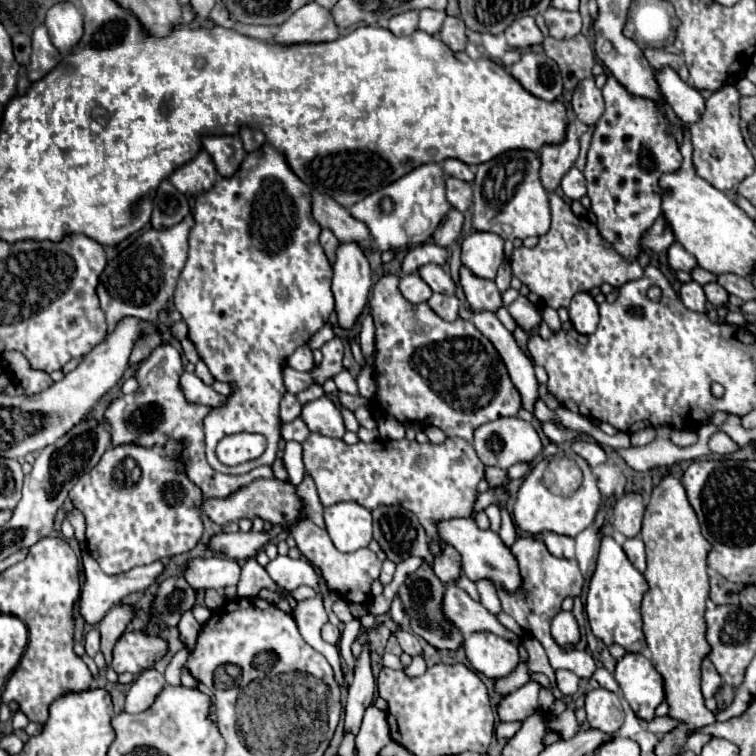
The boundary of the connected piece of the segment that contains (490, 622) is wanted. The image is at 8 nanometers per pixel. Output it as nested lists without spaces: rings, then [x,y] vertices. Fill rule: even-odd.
[[[448,586],[442,598],[442,612],[444,618],[448,622],[452,622],[464,636],[468,636],[470,632],[480,632],[480,630],[488,630],[494,632],[502,638],[510,638],[514,644],[520,642],[520,638],[516,634],[512,634],[510,630],[506,630],[494,614],[490,614],[480,602],[472,600],[464,590],[456,588],[456,586]]]

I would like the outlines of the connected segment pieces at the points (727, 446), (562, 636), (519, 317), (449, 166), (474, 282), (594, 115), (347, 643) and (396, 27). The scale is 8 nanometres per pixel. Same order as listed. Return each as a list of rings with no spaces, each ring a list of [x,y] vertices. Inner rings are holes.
[[[716,432],[716,434],[710,438],[708,446],[710,446],[710,450],[716,452],[716,454],[732,454],[732,452],[738,450],[738,444],[734,444],[724,432]]]
[[[558,612],[552,620],[552,638],[562,646],[562,648],[570,648],[580,640],[580,630],[578,630],[578,622],[574,618],[572,612]]]
[[[518,296],[518,298],[508,306],[508,312],[510,312],[512,318],[516,320],[516,324],[522,326],[526,332],[538,328],[540,320],[542,320],[542,314],[540,314],[538,306],[534,306],[526,296]]]
[[[448,158],[448,160],[442,162],[442,168],[444,168],[444,172],[448,176],[454,176],[458,180],[464,180],[464,182],[472,182],[474,180],[474,174],[470,172],[470,168],[464,162],[460,162],[460,160]]]
[[[466,266],[460,268],[460,286],[464,290],[464,296],[472,310],[498,310],[498,304],[502,304],[502,296],[492,280],[480,278],[472,274]]]
[[[584,78],[576,86],[574,98],[572,98],[572,108],[574,108],[574,114],[584,124],[594,126],[598,122],[598,118],[604,112],[604,100],[602,100],[602,92],[594,84],[594,78]]]
[[[354,618],[350,623],[346,624],[339,642],[340,655],[347,663],[350,674],[353,674],[355,664],[355,658],[352,654],[351,645],[355,641],[361,628],[362,626],[359,618]]]
[[[410,10],[410,12],[402,12],[396,14],[388,20],[388,30],[394,36],[404,36],[404,34],[412,34],[418,28],[418,12]]]

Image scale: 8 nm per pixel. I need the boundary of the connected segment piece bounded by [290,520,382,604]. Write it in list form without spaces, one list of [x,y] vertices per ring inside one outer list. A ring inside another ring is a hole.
[[[298,520],[294,524],[294,528],[290,528],[290,534],[296,540],[296,546],[302,552],[302,556],[306,556],[310,560],[310,564],[320,570],[320,574],[326,580],[328,588],[332,588],[340,598],[344,598],[348,602],[360,602],[362,604],[362,602],[368,600],[368,596],[370,596],[370,584],[372,584],[372,580],[378,578],[380,568],[382,568],[382,562],[378,560],[378,556],[372,550],[360,548],[360,550],[350,552],[350,554],[338,552],[334,548],[332,540],[328,538],[326,530],[318,528],[310,520]]]

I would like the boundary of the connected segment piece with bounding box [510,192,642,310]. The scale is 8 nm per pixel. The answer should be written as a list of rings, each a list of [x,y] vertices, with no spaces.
[[[550,194],[550,212],[552,226],[548,234],[540,238],[540,244],[534,248],[514,248],[510,256],[512,276],[516,276],[522,284],[530,288],[530,292],[538,294],[542,302],[550,308],[570,306],[570,300],[576,292],[590,292],[594,286],[604,282],[612,286],[622,286],[630,280],[638,280],[642,276],[642,266],[636,260],[626,260],[622,254],[614,250],[614,246],[600,236],[598,228],[592,224],[592,232],[588,222],[574,216],[570,206],[556,194]]]

